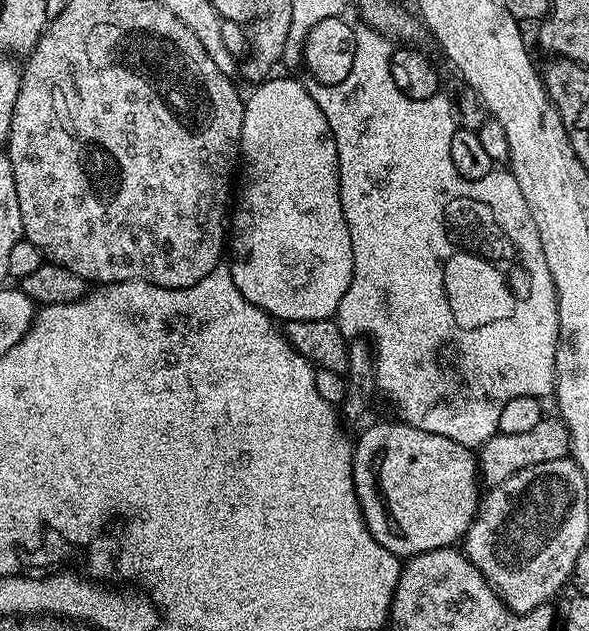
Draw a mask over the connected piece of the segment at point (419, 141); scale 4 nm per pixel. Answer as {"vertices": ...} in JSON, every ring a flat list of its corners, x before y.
{"vertices":[[363,24,359,25,355,32,356,53,351,73,344,78,344,81,336,84,314,82,309,85,312,98,316,98,316,106,320,106,320,110,324,110,324,118,328,118,328,126,336,142,338,182,342,186,344,218,348,226,348,234,352,238,354,273,348,290,345,291,344,297,340,298,340,306,337,307,334,321,343,336,347,338,365,336,372,341,377,389,381,393,384,391,397,408,402,410,401,419,405,423,412,424,417,429,428,430,430,433,441,434,474,450,498,435,500,410,504,410,504,406,512,402,512,398,521,396,546,398,553,393,558,341,556,286,552,282,548,262,544,262,544,246,540,246,540,234,536,234,536,222,532,222,528,202,524,202,524,194,520,194,520,186,514,175,509,170,502,170,502,172,491,170,487,176,479,180,466,180,462,177,456,170,456,166,452,166,450,157,452,134,456,131,451,97,446,97,442,92,428,99,413,99,407,96,399,90,395,79,392,78,393,41,379,34,374,28]]}

